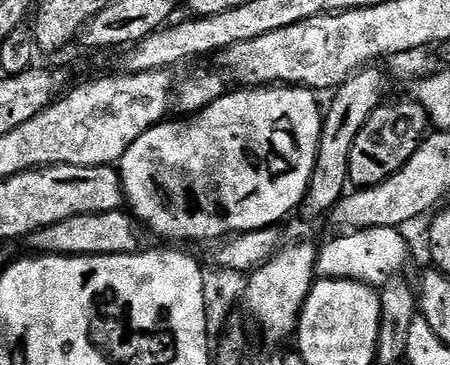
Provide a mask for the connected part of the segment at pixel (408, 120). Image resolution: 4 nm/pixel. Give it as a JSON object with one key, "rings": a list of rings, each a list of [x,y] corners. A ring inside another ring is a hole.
{"rings":[[[406,97],[398,103],[382,102],[381,106],[373,110],[371,117],[367,117],[367,125],[359,129],[355,145],[351,145],[350,184],[357,189],[379,185],[387,181],[387,177],[399,173],[399,169],[403,169],[403,165],[411,161],[421,140],[426,138],[425,127],[429,126],[429,115],[419,106],[416,99]]]}

